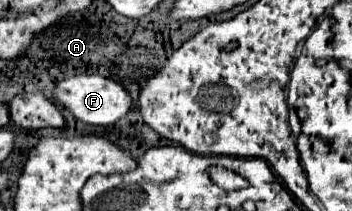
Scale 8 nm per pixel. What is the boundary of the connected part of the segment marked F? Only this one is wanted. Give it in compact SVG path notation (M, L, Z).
M81 74L81 76L71 76L61 80L59 84L55 84L53 100L55 104L69 110L77 120L93 126L107 126L117 122L129 112L129 106L131 106L129 92L119 82L111 78L103 78L99 74Z

